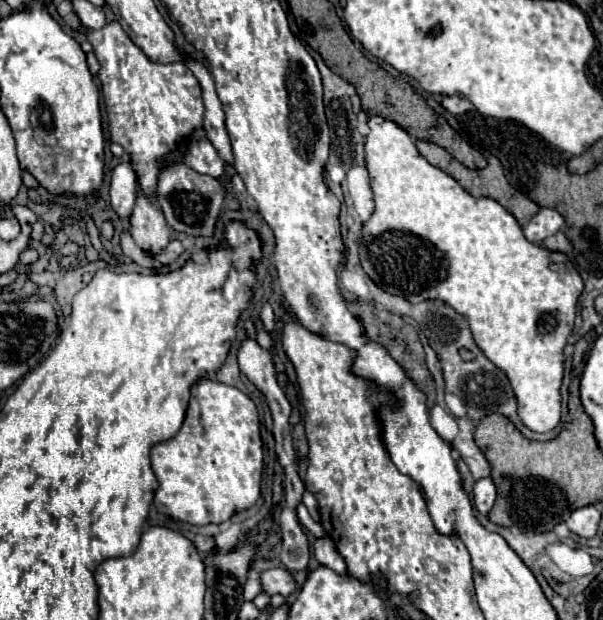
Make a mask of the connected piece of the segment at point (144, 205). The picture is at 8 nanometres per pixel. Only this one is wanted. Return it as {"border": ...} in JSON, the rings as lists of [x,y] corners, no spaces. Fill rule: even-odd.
{"border":[[[147,194],[137,196],[129,222],[129,232],[141,250],[159,252],[169,244],[171,228],[167,226],[161,208]]]}

